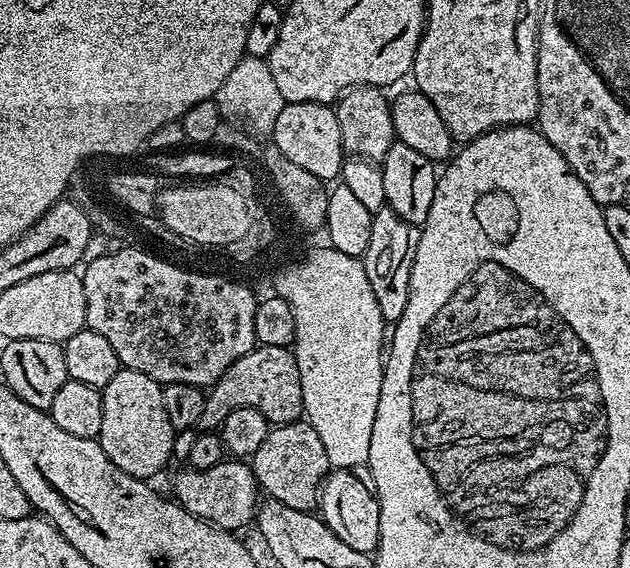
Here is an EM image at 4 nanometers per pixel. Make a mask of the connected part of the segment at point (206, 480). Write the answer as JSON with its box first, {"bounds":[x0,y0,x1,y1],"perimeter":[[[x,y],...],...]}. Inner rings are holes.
{"bounds":[172,461,259,533],"perimeter":[[[222,461],[202,471],[188,469],[189,471],[179,472],[173,479],[172,494],[176,502],[186,507],[196,519],[204,519],[222,531],[237,533],[240,532],[240,527],[245,527],[248,523],[250,526],[254,522],[259,506],[259,488],[253,468],[248,462],[229,462]]]}

